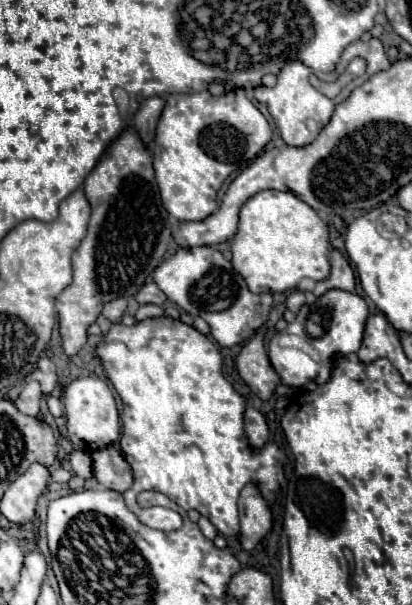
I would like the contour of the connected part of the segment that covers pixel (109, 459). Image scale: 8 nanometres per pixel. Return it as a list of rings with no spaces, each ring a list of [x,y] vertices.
[[[109,445],[105,449],[93,451],[93,477],[111,491],[127,491],[133,483],[133,471],[129,463],[123,459],[117,445]]]

